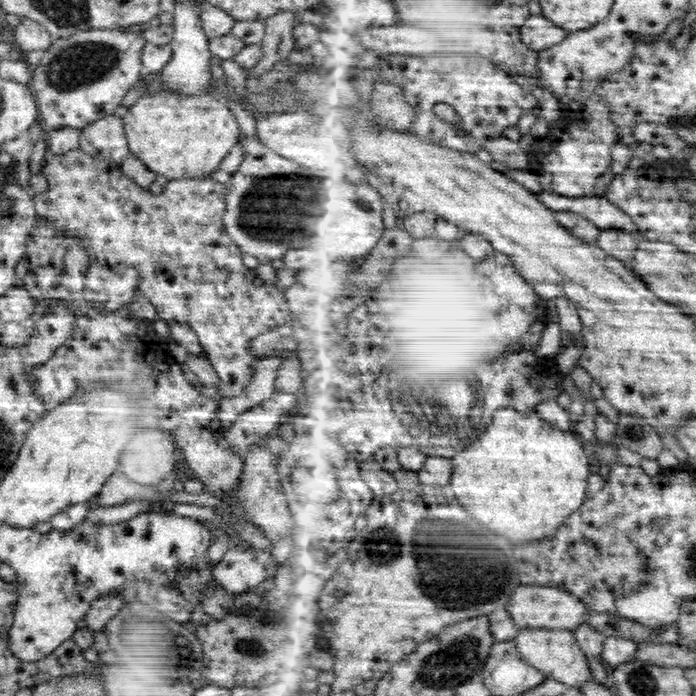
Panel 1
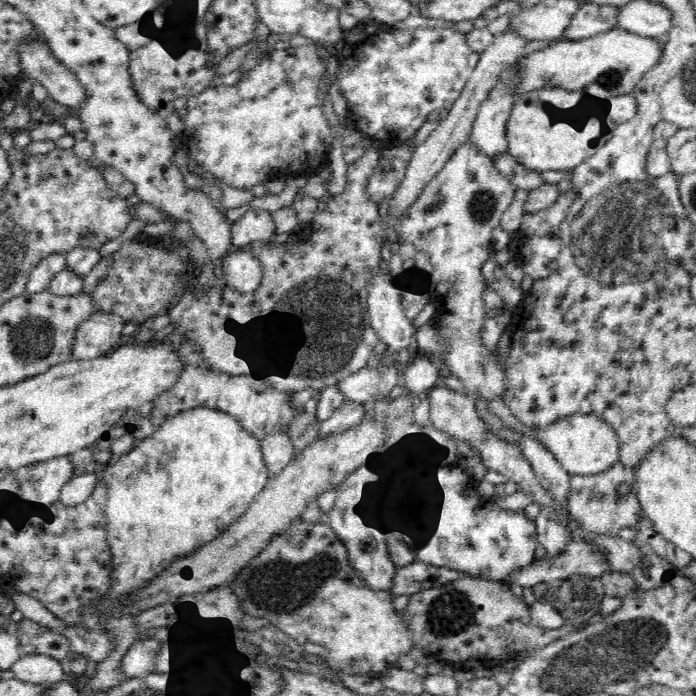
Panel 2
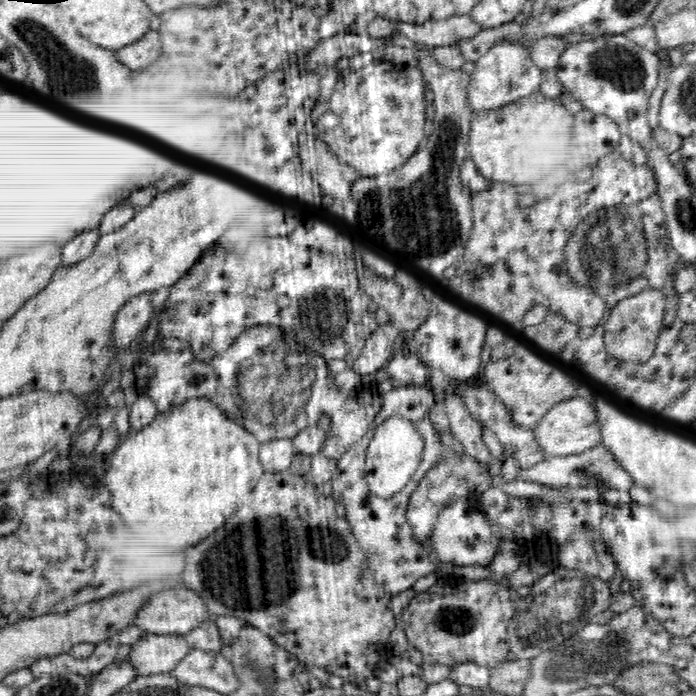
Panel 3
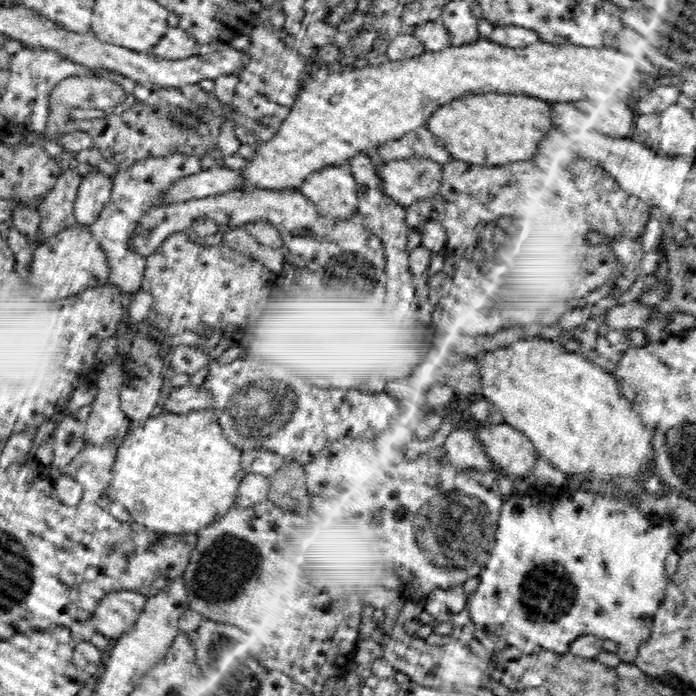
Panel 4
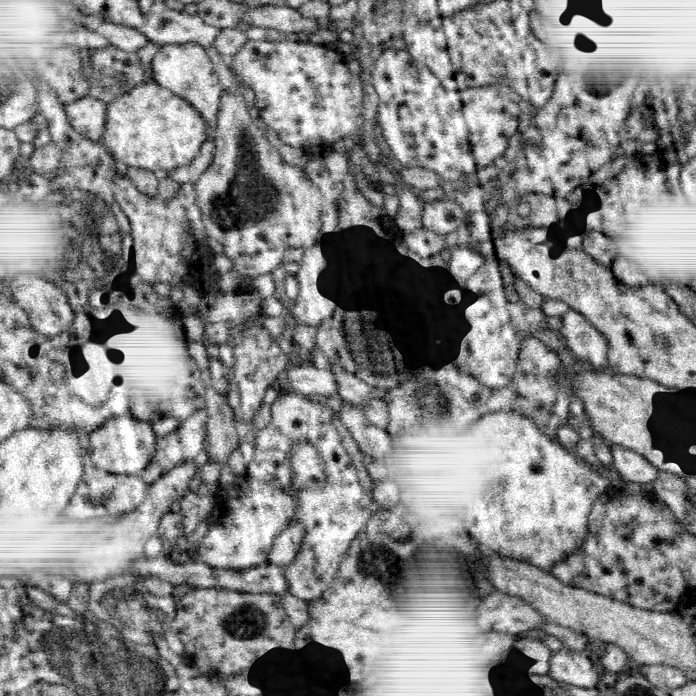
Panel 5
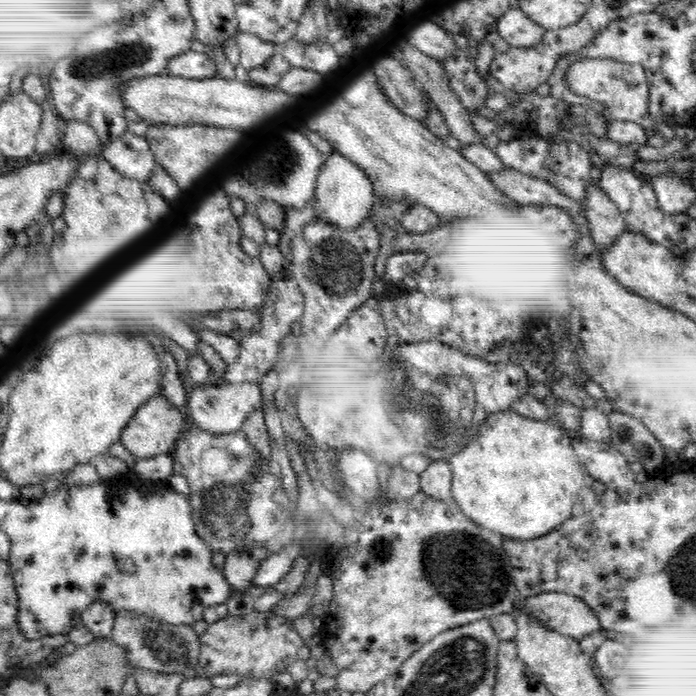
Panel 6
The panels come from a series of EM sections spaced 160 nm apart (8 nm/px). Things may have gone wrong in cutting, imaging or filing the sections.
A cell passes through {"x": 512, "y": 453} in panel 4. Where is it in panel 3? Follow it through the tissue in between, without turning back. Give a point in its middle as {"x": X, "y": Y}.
{"x": 570, "y": 427}

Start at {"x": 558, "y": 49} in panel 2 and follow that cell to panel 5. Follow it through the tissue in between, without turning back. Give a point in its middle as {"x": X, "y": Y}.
{"x": 110, "y": 72}

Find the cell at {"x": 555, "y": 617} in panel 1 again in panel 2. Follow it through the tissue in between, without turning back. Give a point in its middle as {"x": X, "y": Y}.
{"x": 220, "y": 609}

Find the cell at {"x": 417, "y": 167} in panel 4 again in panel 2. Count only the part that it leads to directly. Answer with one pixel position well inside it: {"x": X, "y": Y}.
{"x": 452, "y": 222}

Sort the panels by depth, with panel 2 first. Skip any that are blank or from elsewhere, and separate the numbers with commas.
2, 5, 3, 1, 6, 4

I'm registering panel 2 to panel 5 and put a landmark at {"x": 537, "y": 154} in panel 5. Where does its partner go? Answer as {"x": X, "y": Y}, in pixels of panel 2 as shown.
{"x": 158, "y": 154}

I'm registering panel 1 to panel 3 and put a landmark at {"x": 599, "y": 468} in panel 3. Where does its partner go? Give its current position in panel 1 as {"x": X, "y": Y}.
{"x": 106, "y": 497}

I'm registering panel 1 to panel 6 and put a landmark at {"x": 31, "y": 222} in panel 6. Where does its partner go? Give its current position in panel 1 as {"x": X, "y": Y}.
{"x": 14, "y": 209}

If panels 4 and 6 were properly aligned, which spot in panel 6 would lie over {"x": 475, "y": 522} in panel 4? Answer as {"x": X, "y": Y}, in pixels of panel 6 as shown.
{"x": 208, "y": 506}

